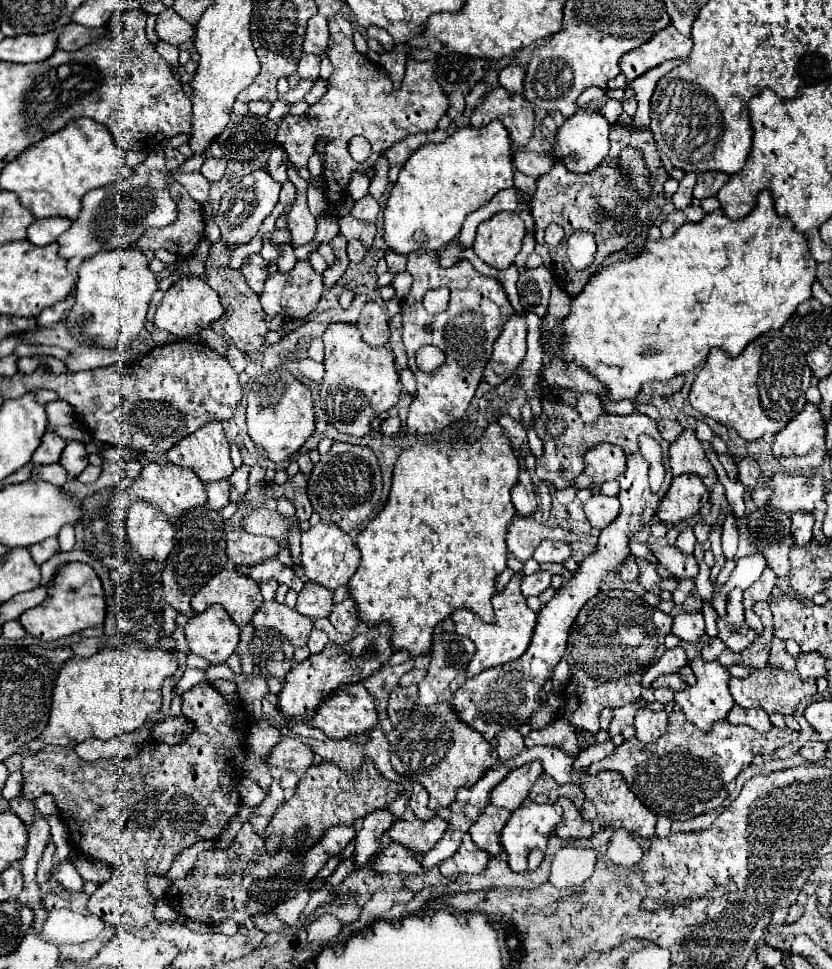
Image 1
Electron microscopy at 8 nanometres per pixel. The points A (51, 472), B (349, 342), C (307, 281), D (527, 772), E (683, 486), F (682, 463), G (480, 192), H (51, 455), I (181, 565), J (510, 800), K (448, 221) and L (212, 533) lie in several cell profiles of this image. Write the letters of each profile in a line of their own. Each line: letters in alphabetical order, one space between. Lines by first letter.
A
B
C
D J
E
F
G K
H
I L

